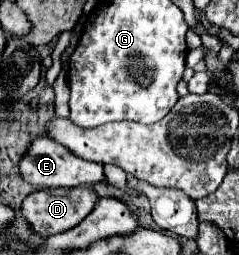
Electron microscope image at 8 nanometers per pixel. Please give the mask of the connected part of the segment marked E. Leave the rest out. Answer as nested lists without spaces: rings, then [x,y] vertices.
[[[37,137],[31,141],[29,149],[19,161],[19,173],[21,177],[35,185],[35,187],[77,187],[77,185],[95,185],[103,181],[103,167],[93,161],[85,161],[81,157],[75,157],[71,151],[67,151],[63,145],[49,137]]]

